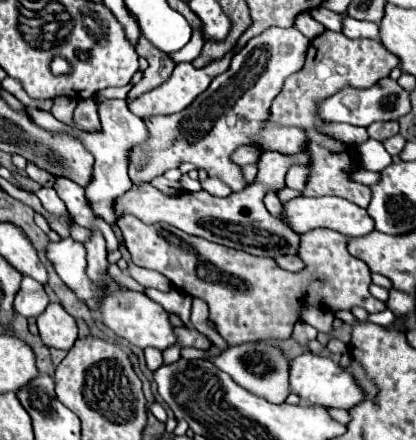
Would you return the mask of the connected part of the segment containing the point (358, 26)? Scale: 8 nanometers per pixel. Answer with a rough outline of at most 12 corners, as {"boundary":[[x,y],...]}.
{"boundary":[[342,19],[342,33],[350,39],[378,39],[378,25]]}

